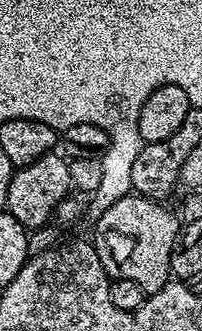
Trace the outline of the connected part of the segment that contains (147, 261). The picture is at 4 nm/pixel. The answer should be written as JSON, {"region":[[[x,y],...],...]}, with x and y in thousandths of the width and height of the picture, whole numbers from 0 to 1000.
{"region":[[[639,589],[525,625],[525,637],[470,659],[475,695],[446,713],[446,734],[554,849],[644,843],[683,855],[723,891],[772,885],[832,858],[851,837],[851,761],[901,668],[822,622],[738,595]]]}

